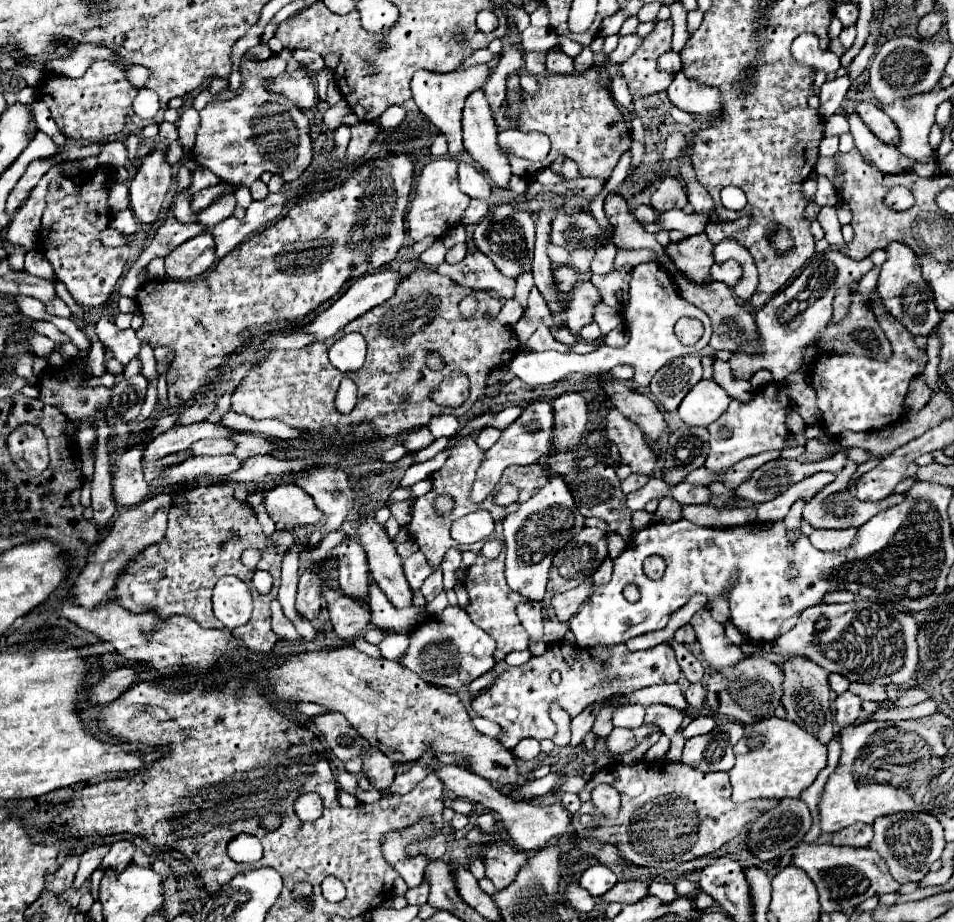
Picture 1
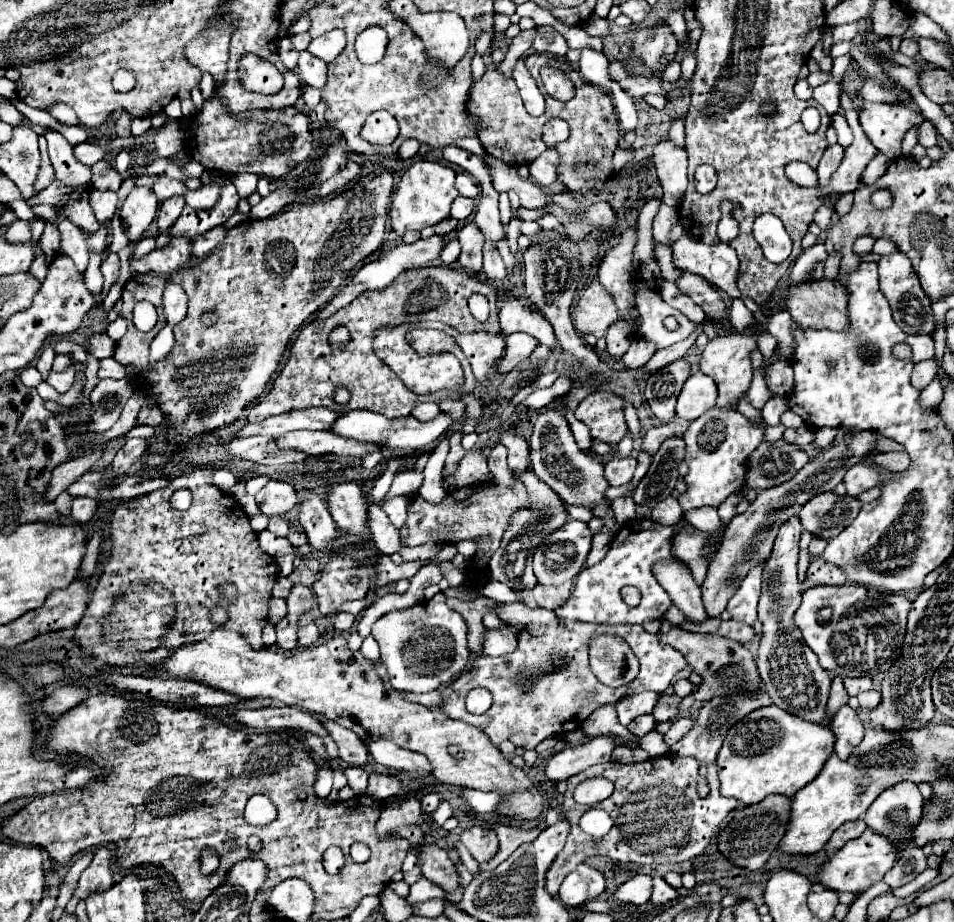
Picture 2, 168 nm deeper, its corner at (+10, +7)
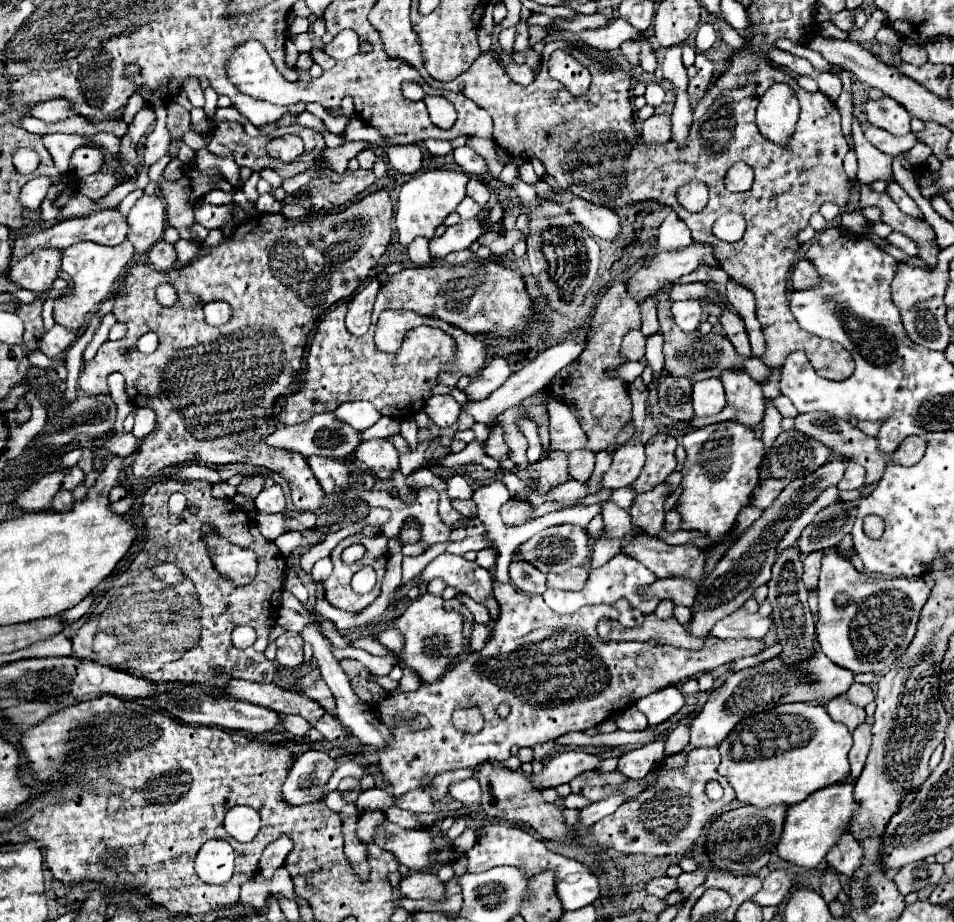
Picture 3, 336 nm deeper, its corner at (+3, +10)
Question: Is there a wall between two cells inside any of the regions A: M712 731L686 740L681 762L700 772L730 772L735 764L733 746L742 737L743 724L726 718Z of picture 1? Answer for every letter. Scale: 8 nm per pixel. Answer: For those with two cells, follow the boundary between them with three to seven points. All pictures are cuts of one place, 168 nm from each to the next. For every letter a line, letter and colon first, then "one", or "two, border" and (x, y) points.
A: one

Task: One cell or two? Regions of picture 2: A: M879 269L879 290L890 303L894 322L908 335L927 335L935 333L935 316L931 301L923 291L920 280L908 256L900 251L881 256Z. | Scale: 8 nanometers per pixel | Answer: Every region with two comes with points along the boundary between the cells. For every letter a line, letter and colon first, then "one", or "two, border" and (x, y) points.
A: one

